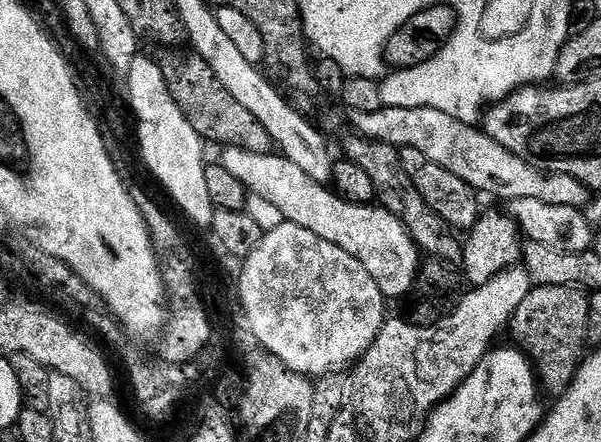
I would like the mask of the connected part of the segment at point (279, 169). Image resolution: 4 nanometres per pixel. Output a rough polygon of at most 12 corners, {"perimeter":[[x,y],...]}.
{"perimeter":[[280,152],[219,164],[286,222],[359,259],[384,298],[414,292],[423,253],[376,204],[344,201]]}

